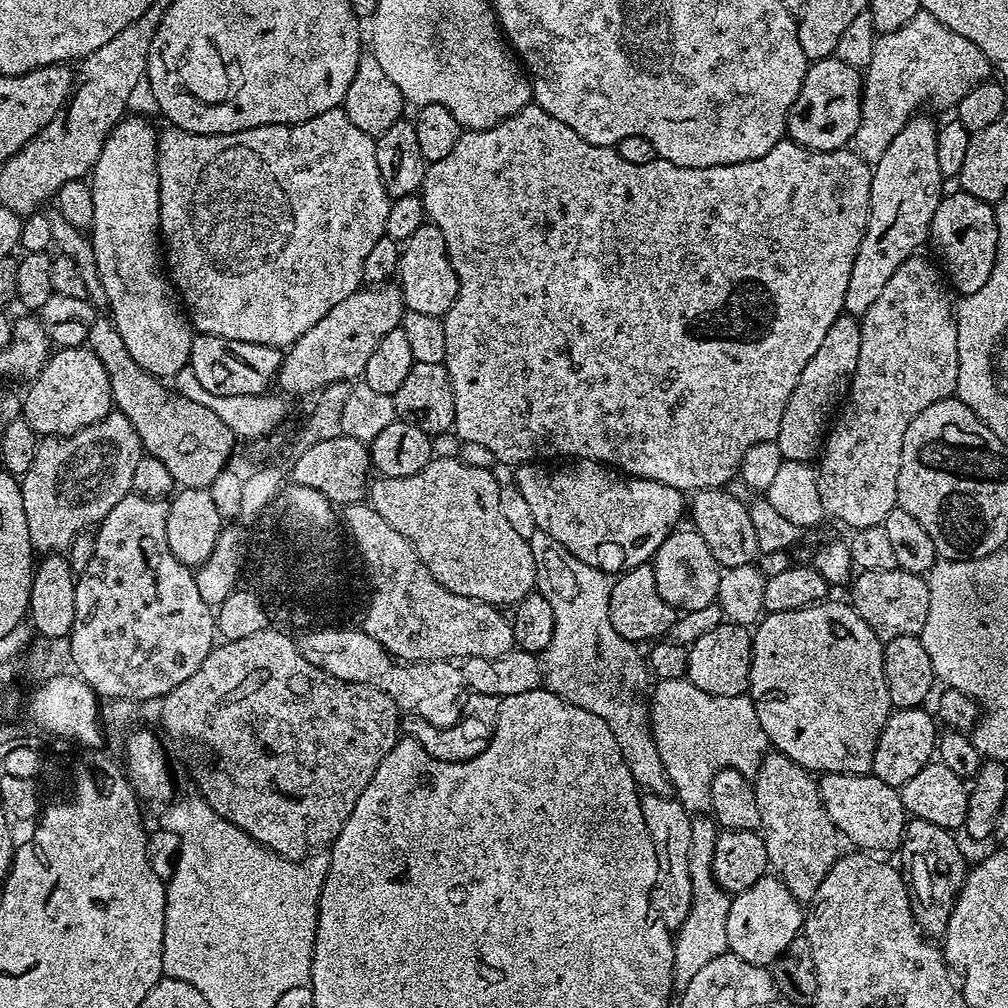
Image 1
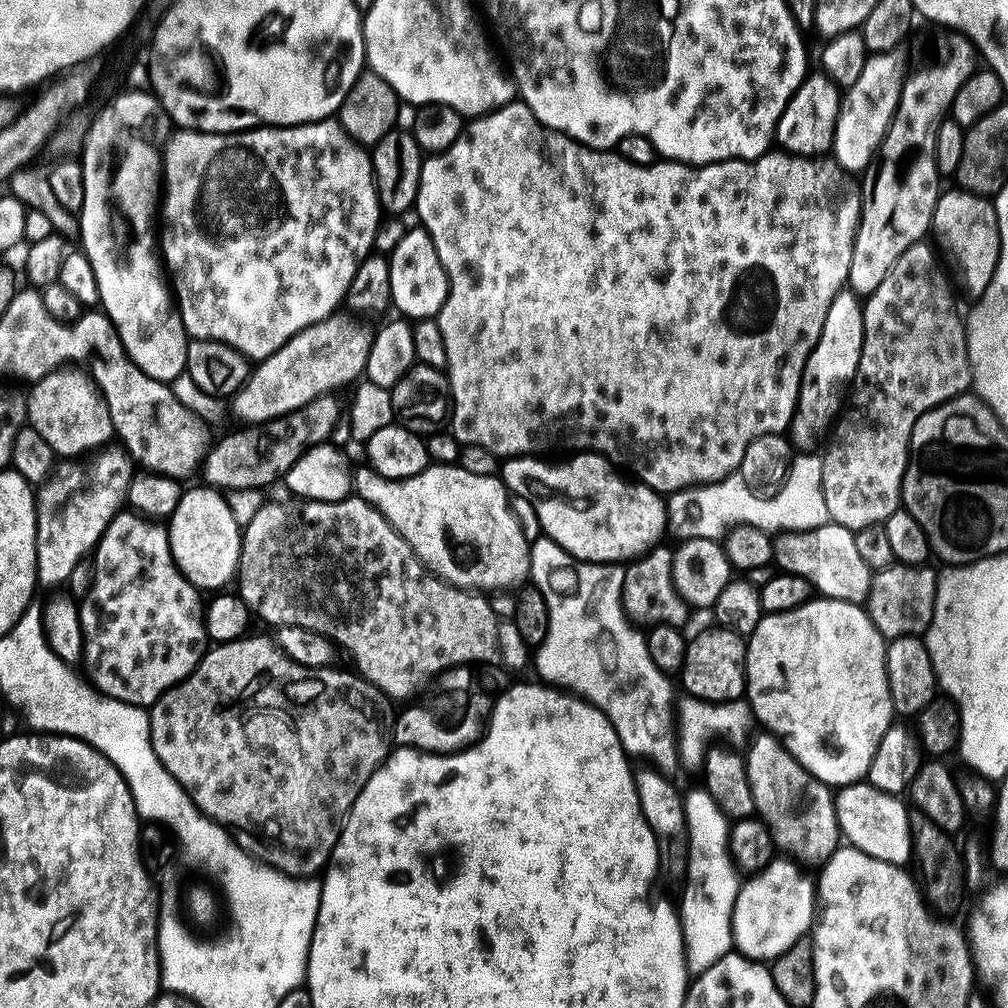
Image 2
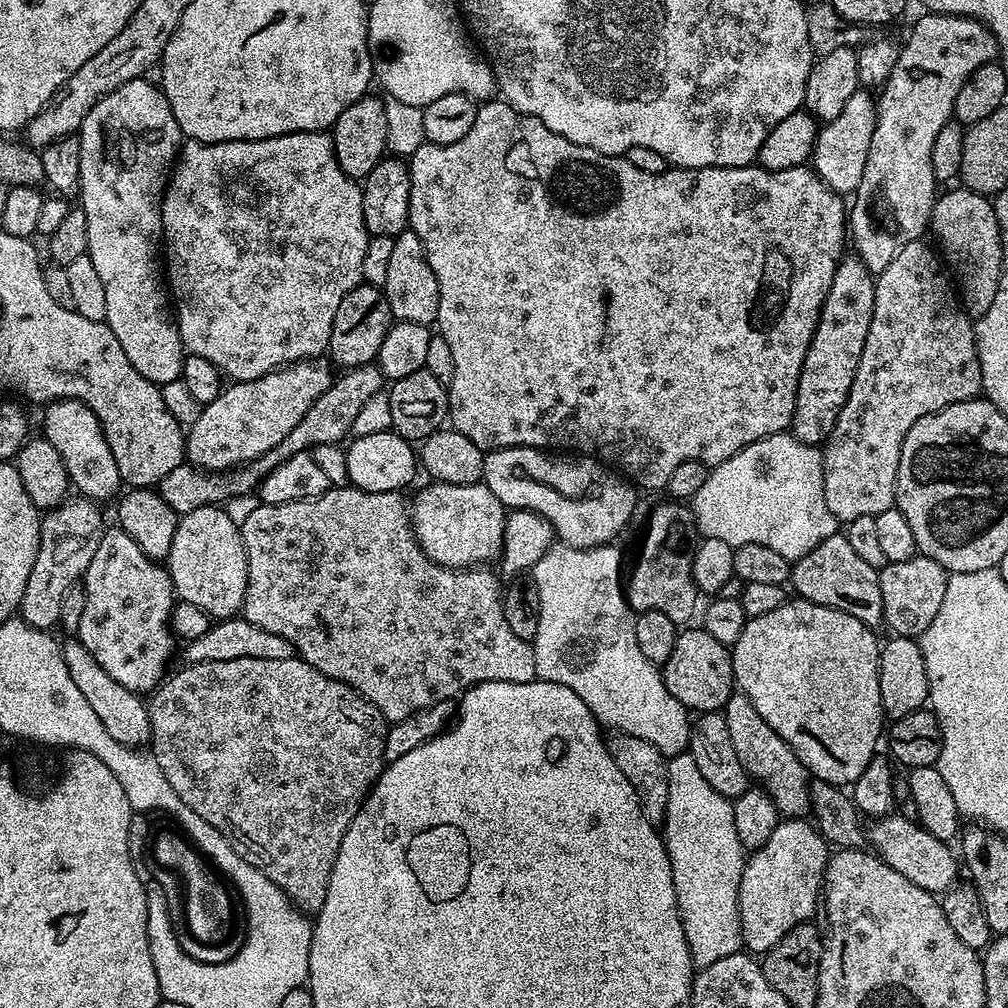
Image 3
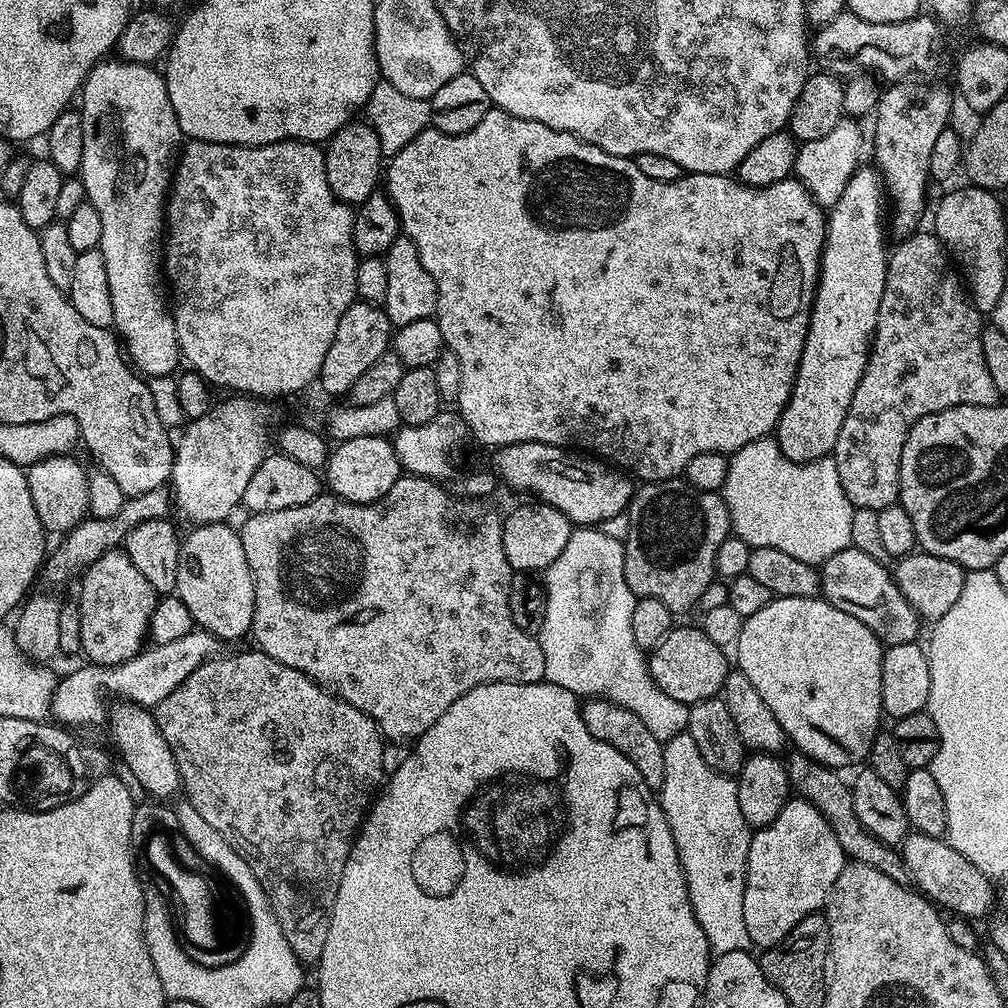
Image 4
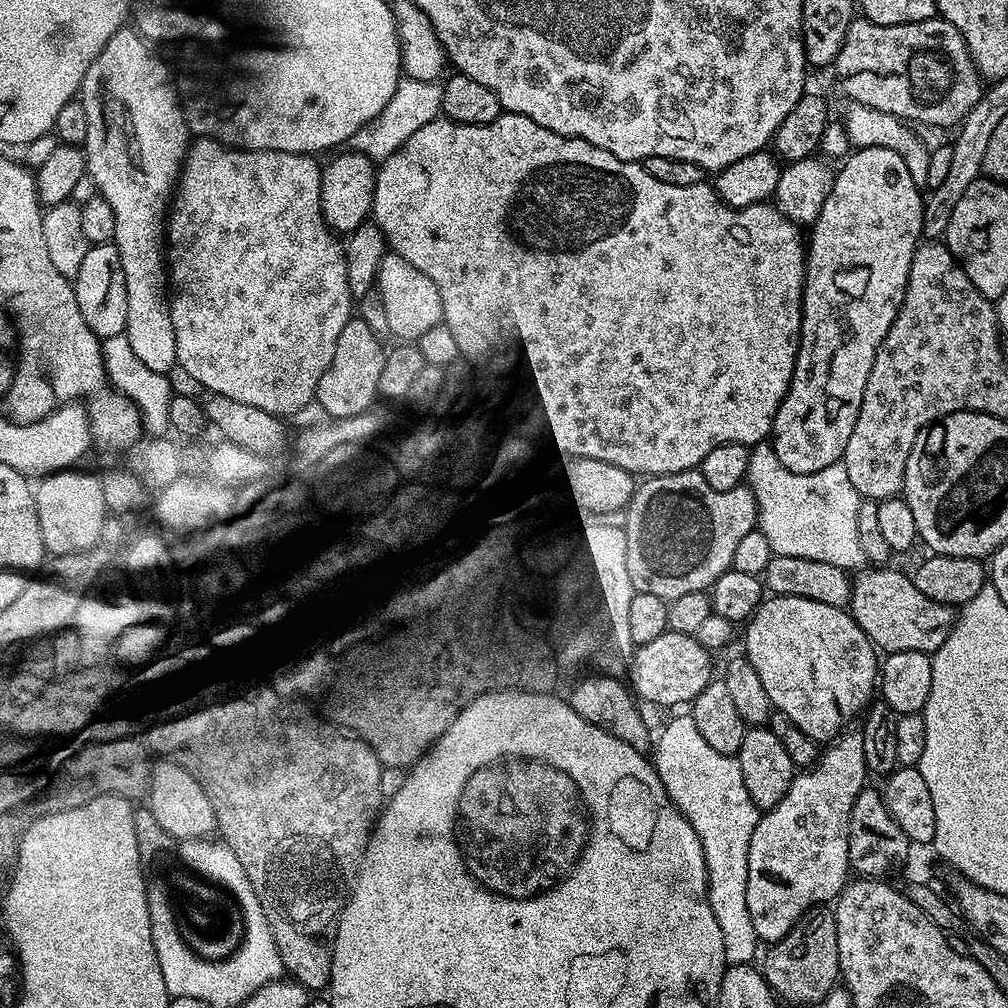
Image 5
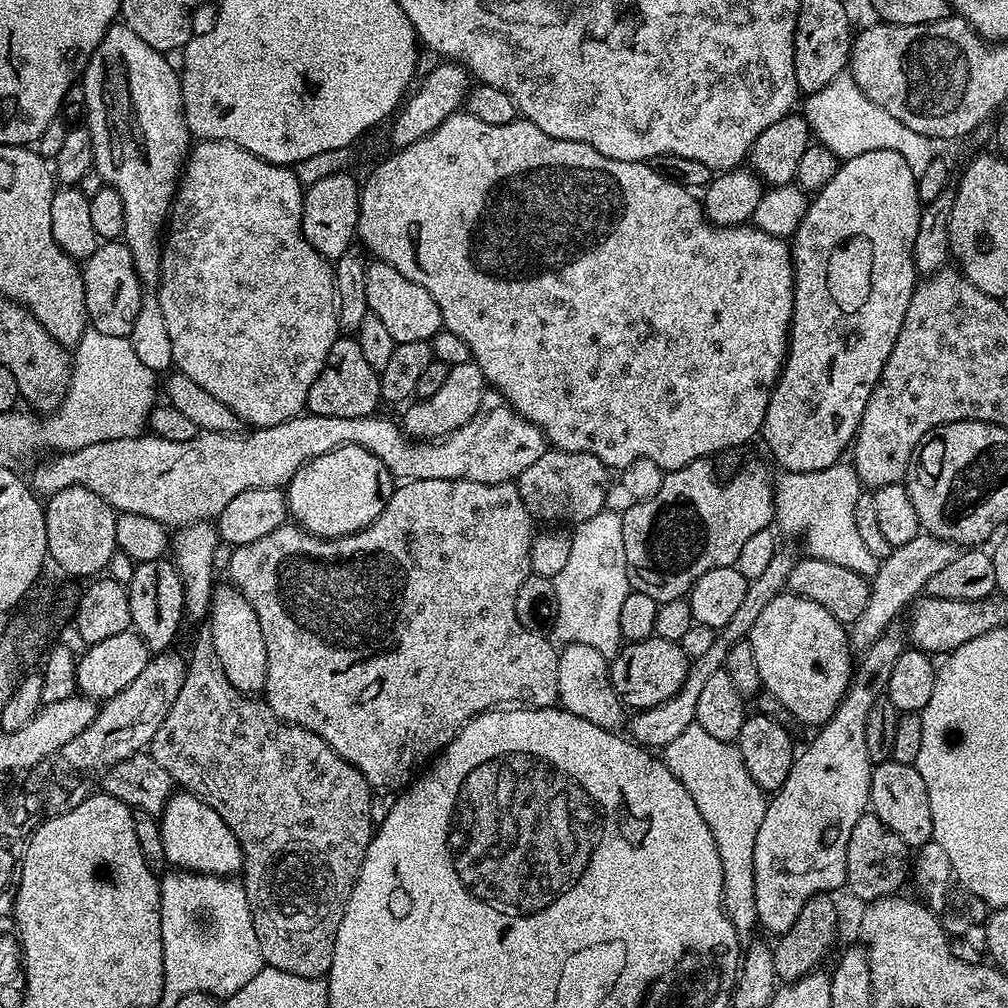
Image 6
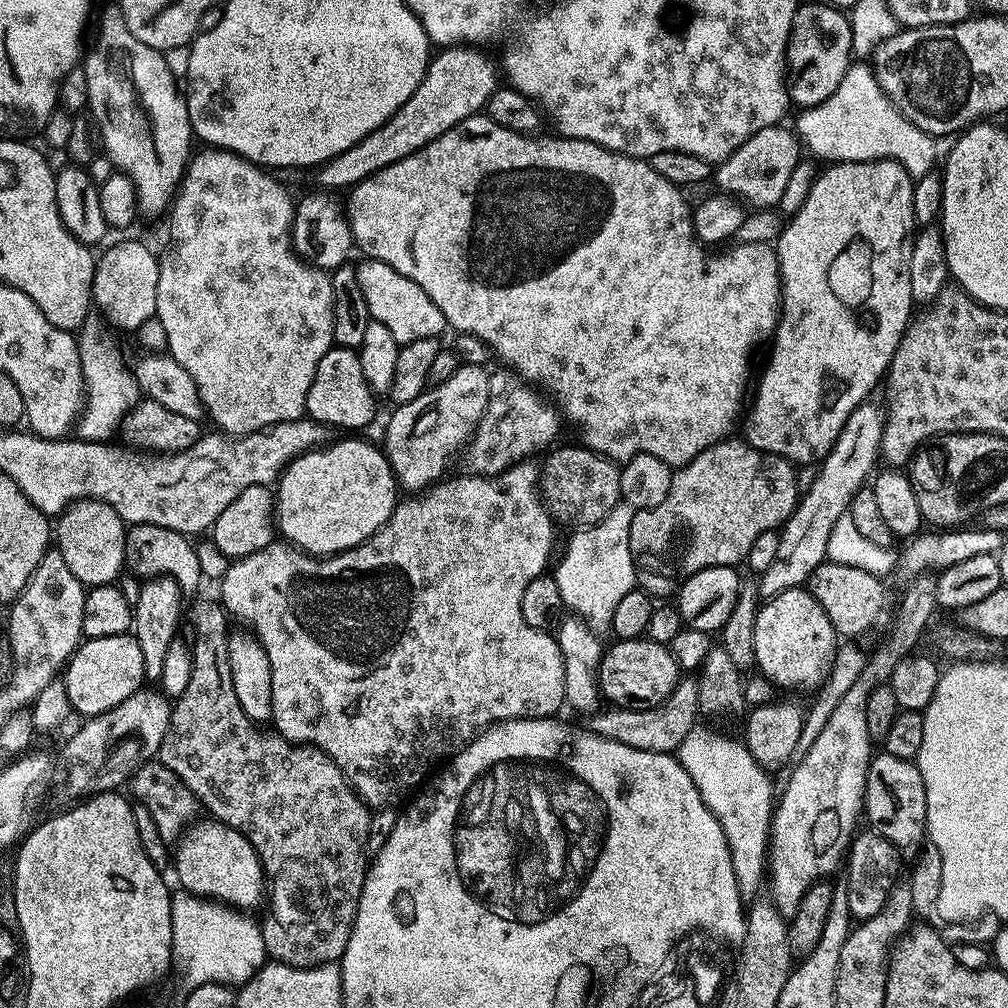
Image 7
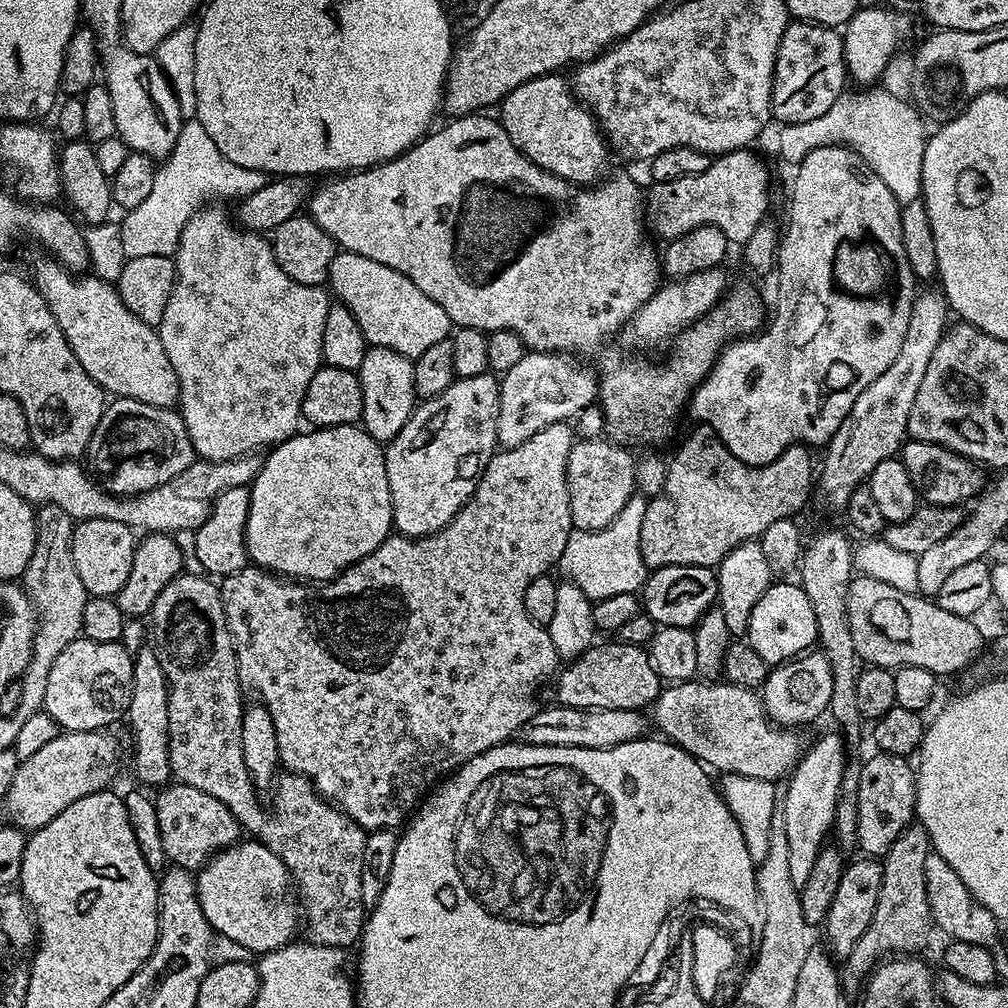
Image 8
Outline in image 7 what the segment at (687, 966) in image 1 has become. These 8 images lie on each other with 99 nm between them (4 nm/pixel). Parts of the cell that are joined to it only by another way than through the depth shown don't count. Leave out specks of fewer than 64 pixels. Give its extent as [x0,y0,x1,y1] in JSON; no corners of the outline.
[678,726,773,902]

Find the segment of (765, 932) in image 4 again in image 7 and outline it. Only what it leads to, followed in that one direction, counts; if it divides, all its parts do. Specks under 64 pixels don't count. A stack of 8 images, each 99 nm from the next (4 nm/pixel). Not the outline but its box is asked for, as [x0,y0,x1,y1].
[770,571,938,918]

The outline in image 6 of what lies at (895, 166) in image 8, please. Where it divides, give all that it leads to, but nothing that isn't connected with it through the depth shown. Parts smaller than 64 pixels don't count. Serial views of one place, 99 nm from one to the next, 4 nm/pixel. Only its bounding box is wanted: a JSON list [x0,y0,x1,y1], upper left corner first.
[802,73,935,175]

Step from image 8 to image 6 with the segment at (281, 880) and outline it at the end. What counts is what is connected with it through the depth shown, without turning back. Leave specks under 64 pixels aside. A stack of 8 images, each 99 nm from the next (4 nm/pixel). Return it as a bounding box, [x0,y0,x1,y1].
[158,790,244,878]

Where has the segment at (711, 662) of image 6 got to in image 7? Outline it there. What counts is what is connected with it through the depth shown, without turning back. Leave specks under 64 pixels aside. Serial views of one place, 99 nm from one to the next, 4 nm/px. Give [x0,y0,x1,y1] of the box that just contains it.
[587,403,886,753]

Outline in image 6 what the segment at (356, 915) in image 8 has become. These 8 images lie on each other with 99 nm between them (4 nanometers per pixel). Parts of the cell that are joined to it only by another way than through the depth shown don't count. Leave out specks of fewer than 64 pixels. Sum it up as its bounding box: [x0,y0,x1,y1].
[150,634,374,980]

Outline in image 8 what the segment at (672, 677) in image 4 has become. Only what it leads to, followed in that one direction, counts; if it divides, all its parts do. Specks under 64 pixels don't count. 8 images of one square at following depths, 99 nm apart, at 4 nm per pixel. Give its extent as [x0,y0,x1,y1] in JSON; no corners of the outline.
[555,642,662,709]

